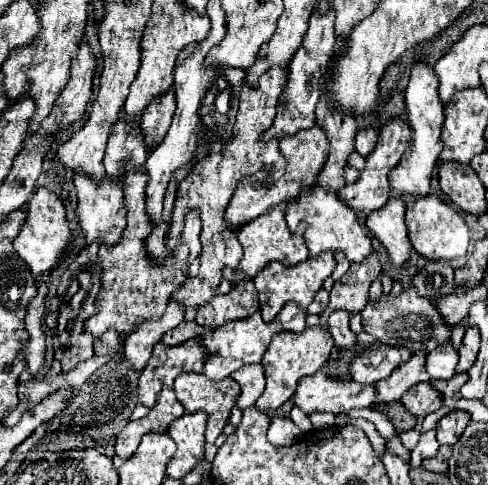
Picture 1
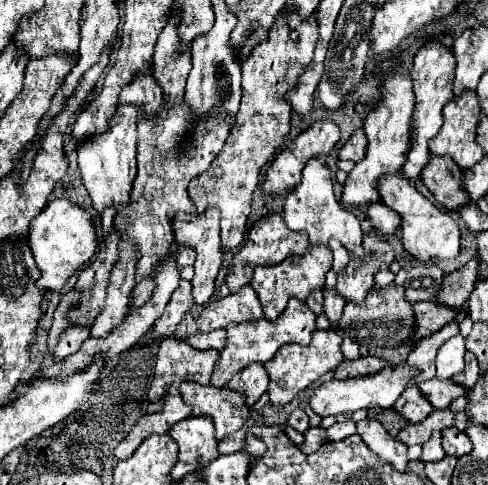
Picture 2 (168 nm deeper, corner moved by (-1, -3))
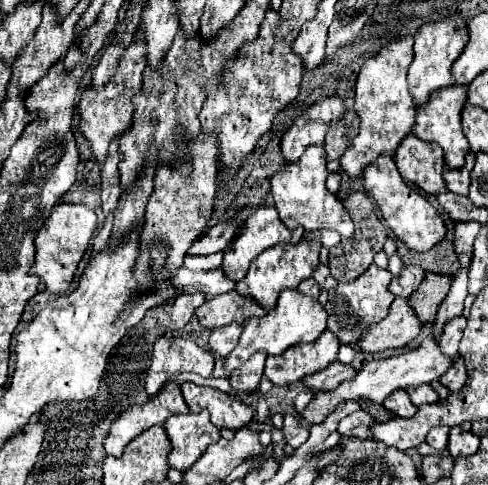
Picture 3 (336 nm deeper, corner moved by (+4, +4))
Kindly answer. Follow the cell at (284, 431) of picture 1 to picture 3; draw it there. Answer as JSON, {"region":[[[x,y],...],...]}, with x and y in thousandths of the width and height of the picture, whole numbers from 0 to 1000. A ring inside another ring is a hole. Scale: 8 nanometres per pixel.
{"region":[[[582,854],[582,878],[578,878],[578,891],[586,899],[586,911],[598,920],[598,924],[611,924],[619,911],[627,911],[631,903],[631,887],[619,882],[602,858],[594,854]]]}

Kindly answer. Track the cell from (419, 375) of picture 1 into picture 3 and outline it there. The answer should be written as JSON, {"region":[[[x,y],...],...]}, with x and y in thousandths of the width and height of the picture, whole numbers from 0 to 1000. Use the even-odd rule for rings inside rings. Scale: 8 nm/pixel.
{"region":[[[943,553],[943,557],[930,565],[922,602],[918,602],[918,610],[910,614],[910,623],[902,627],[898,647],[893,647],[893,660],[889,660],[889,668],[885,668],[885,697],[889,697],[893,705],[898,705],[898,697],[906,693],[906,680],[910,680],[910,672],[914,672],[914,664],[922,664],[922,660],[934,656],[934,652],[947,652],[951,614],[959,610],[959,602],[955,602],[955,577],[959,577],[959,561],[955,561],[951,553]]]}

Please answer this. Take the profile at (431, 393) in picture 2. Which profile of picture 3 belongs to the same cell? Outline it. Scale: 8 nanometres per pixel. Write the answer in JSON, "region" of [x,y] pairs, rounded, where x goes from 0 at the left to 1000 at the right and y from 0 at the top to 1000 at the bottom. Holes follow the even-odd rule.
{"region":[[[861,792],[861,796],[836,796],[832,800],[840,825],[852,833],[852,837],[865,837],[865,833],[889,833],[898,829],[898,808],[881,796],[881,792]]]}

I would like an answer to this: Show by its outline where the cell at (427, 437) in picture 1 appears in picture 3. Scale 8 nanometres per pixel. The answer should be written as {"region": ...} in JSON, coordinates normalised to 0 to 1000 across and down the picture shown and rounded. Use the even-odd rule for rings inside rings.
{"region":[[[889,878],[889,882],[877,891],[873,911],[877,911],[885,924],[893,924],[898,932],[906,932],[906,928],[914,928],[918,891],[922,891],[922,882],[914,882],[914,878]]]}

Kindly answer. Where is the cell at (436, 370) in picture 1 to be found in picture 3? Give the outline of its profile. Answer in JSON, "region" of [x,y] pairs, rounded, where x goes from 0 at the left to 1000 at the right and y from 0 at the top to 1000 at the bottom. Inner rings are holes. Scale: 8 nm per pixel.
{"region":[[[939,652],[930,660],[922,660],[922,668],[914,668],[906,697],[898,705],[906,730],[922,734],[922,738],[939,738],[939,705],[947,697],[947,680],[955,676],[955,656]]]}

